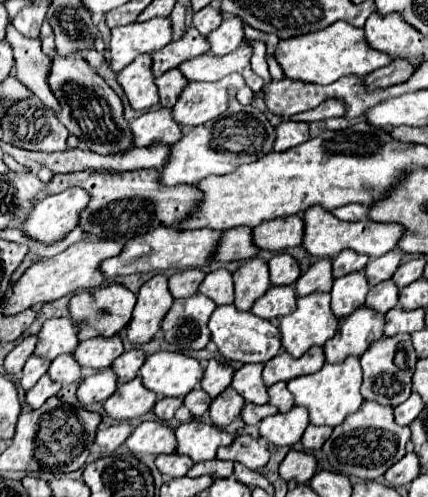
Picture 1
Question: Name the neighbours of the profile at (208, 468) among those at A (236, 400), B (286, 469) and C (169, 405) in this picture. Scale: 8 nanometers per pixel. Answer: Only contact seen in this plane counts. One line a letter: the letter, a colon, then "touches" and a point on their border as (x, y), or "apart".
A: apart
B: apart
C: apart

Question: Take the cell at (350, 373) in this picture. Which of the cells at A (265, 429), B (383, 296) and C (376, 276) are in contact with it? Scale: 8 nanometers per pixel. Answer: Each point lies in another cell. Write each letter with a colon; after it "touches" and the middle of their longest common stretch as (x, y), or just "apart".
A: touches (305, 409)
B: apart
C: apart

